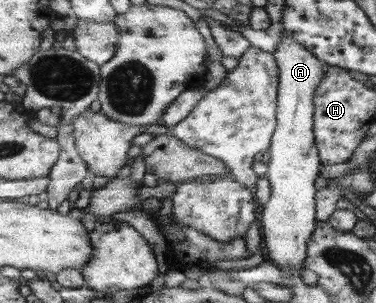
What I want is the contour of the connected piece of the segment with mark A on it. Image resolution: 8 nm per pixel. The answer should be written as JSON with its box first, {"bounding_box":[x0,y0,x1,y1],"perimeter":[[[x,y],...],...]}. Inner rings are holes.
{"bounding_box":[258,29,328,271],"perimeter":[[[283,29],[283,36],[280,40],[278,49],[275,51],[275,58],[280,68],[279,73],[279,99],[278,99],[278,107],[277,111],[277,129],[275,135],[273,137],[273,142],[271,145],[271,149],[269,153],[271,154],[268,165],[268,171],[266,172],[267,178],[271,183],[271,198],[268,203],[259,209],[259,213],[261,214],[258,219],[258,223],[260,226],[261,233],[260,235],[264,238],[265,248],[267,249],[267,256],[270,261],[273,261],[280,269],[283,271],[293,271],[293,269],[303,269],[305,267],[305,262],[307,261],[307,249],[310,238],[315,234],[315,229],[317,226],[318,218],[317,214],[317,193],[316,191],[316,179],[320,177],[320,169],[322,169],[322,159],[319,156],[319,147],[317,146],[315,139],[315,95],[317,91],[319,91],[319,87],[321,83],[323,83],[323,79],[327,77],[327,66],[328,64],[321,60],[310,48],[304,47],[304,44],[293,40]]]}

